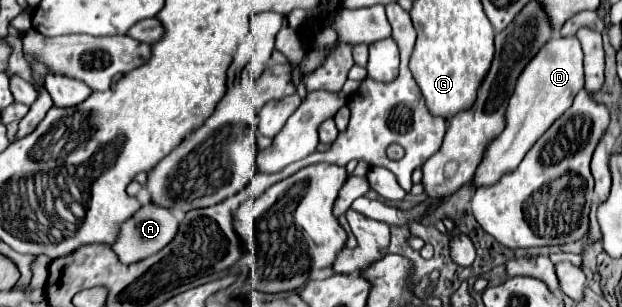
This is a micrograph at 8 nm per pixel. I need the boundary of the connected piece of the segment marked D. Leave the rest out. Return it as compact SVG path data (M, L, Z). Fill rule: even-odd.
M550 38L538 54L524 66L520 72L514 92L508 100L504 114L504 130L486 146L484 156L476 168L472 178L474 188L492 186L504 174L510 174L518 168L526 152L534 146L534 142L558 120L572 104L574 96L584 88L584 66L582 66L582 48L576 38Z

